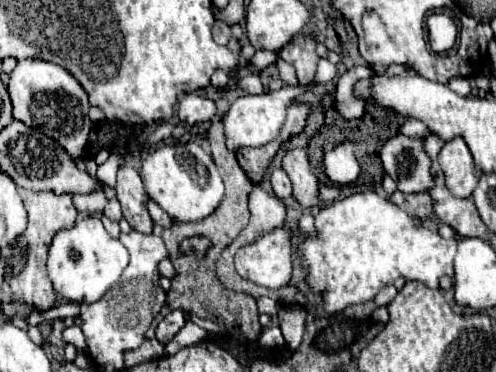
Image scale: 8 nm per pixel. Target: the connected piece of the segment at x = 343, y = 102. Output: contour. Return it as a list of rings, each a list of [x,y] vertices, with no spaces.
[[[352,67],[346,71],[340,81],[336,83],[336,95],[334,95],[334,107],[344,119],[358,119],[364,113],[364,101],[354,97],[354,83],[358,79],[370,77],[370,67]]]

